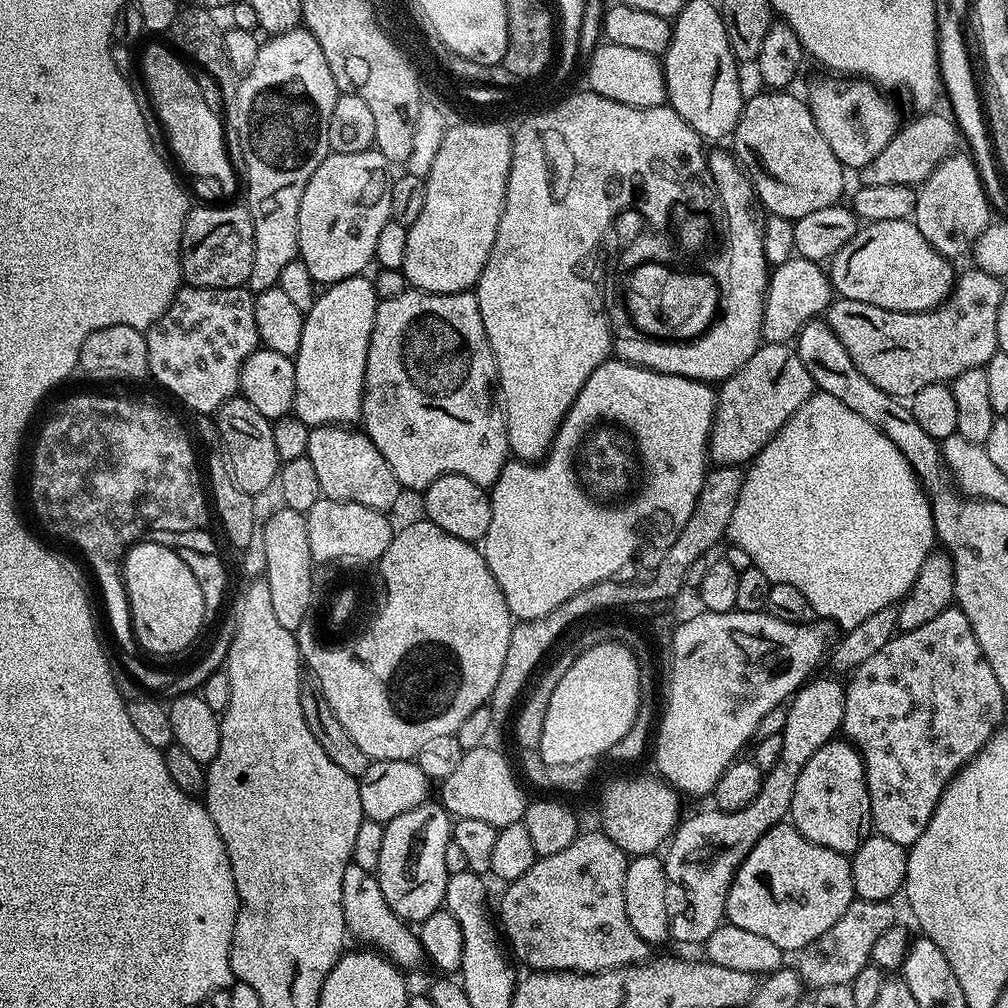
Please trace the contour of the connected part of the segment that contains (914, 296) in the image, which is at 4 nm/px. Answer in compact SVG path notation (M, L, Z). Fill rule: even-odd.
M911 219L865 223L830 260L837 297L870 302L895 312L925 312L947 298L954 283L949 257L939 256Z

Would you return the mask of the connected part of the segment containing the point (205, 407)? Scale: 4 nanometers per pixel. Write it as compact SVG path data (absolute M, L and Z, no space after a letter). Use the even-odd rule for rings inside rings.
M183 285L158 322L147 329L148 370L190 409L211 415L237 395L241 366L259 347L253 293L248 288Z

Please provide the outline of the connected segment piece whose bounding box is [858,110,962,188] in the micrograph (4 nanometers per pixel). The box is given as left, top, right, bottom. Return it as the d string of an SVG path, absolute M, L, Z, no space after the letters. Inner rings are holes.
M924 110L913 118L909 124L901 123L897 127L894 138L886 142L882 154L874 154L866 166L859 169L860 184L866 186L906 186L916 188L930 178L933 170L940 165L945 156L951 156L957 151L962 137L955 119L951 115L936 112L937 110Z

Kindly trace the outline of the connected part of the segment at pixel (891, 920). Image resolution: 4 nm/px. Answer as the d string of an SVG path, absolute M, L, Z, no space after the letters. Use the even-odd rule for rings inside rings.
M853 900L850 906L846 906L846 914L822 934L822 938L814 938L810 946L800 949L798 953L798 971L809 989L815 990L822 986L838 986L839 984L851 984L854 978L858 978L858 970L862 970L870 963L874 942L892 924L897 923L895 903L887 900Z

